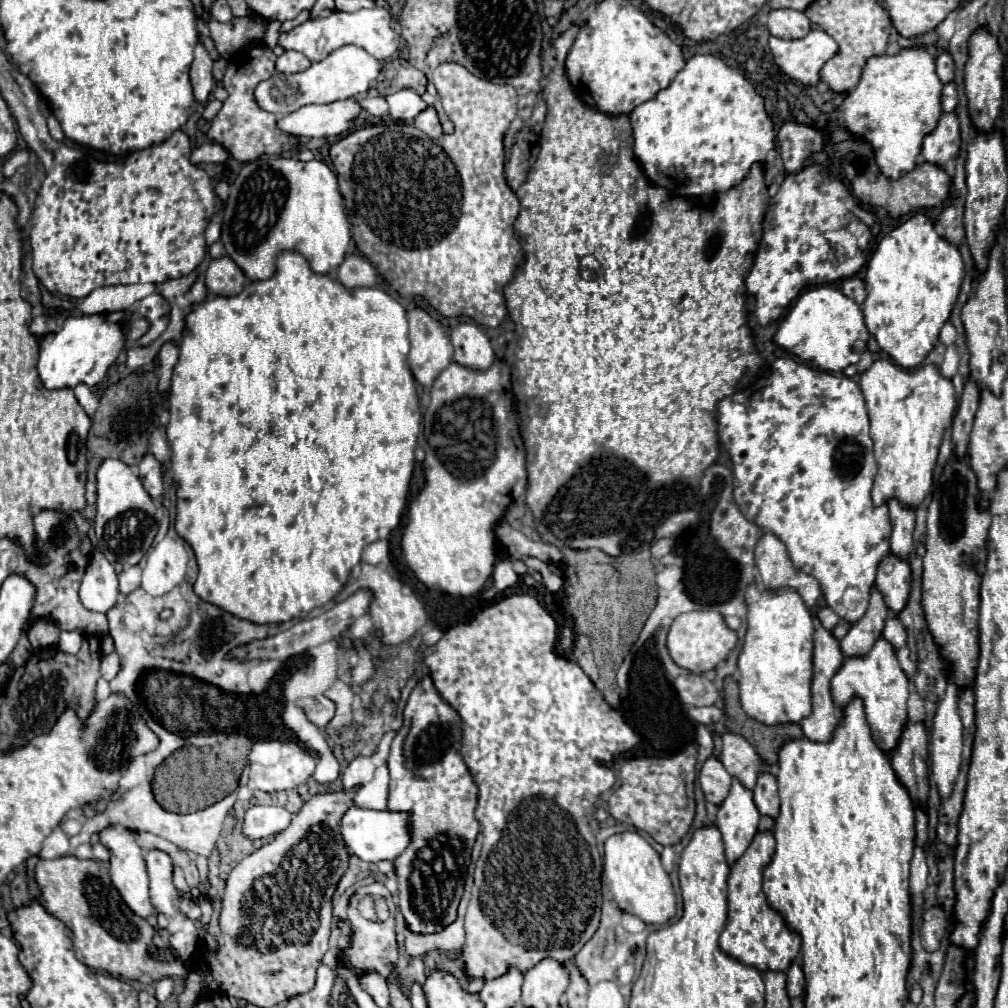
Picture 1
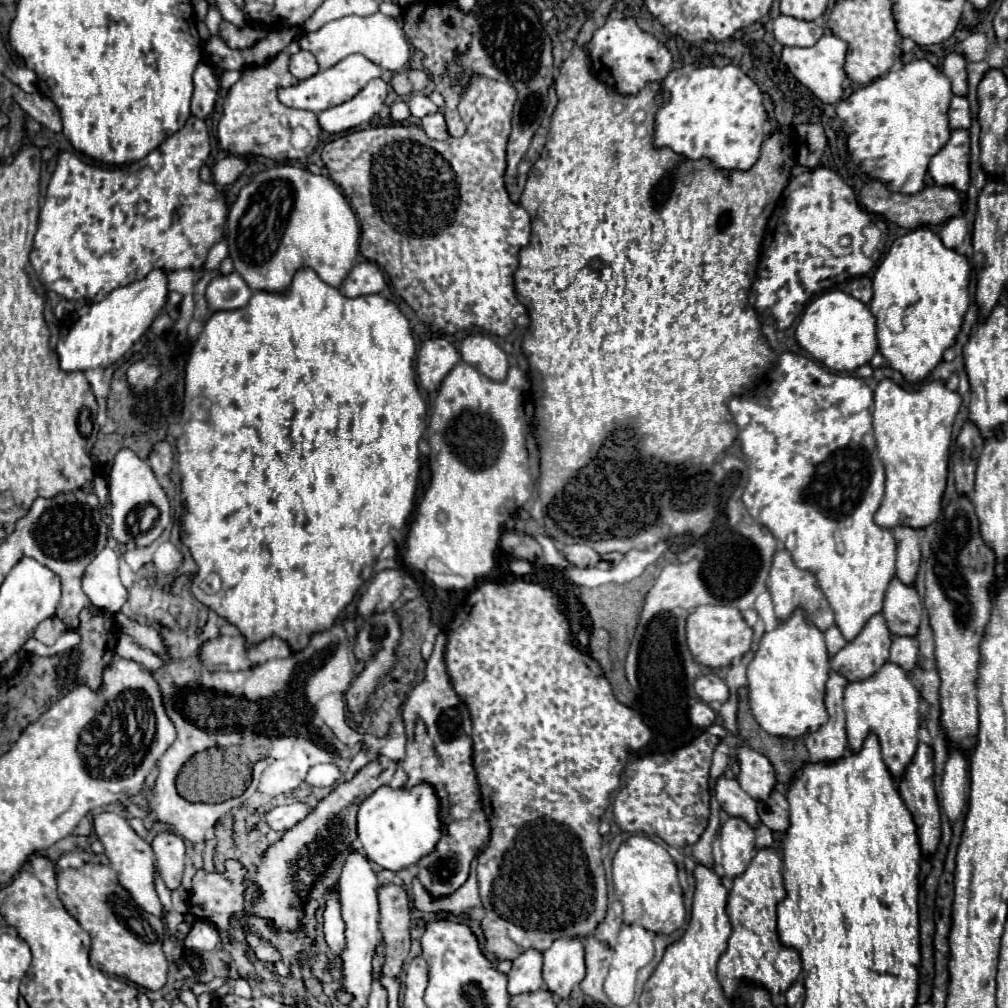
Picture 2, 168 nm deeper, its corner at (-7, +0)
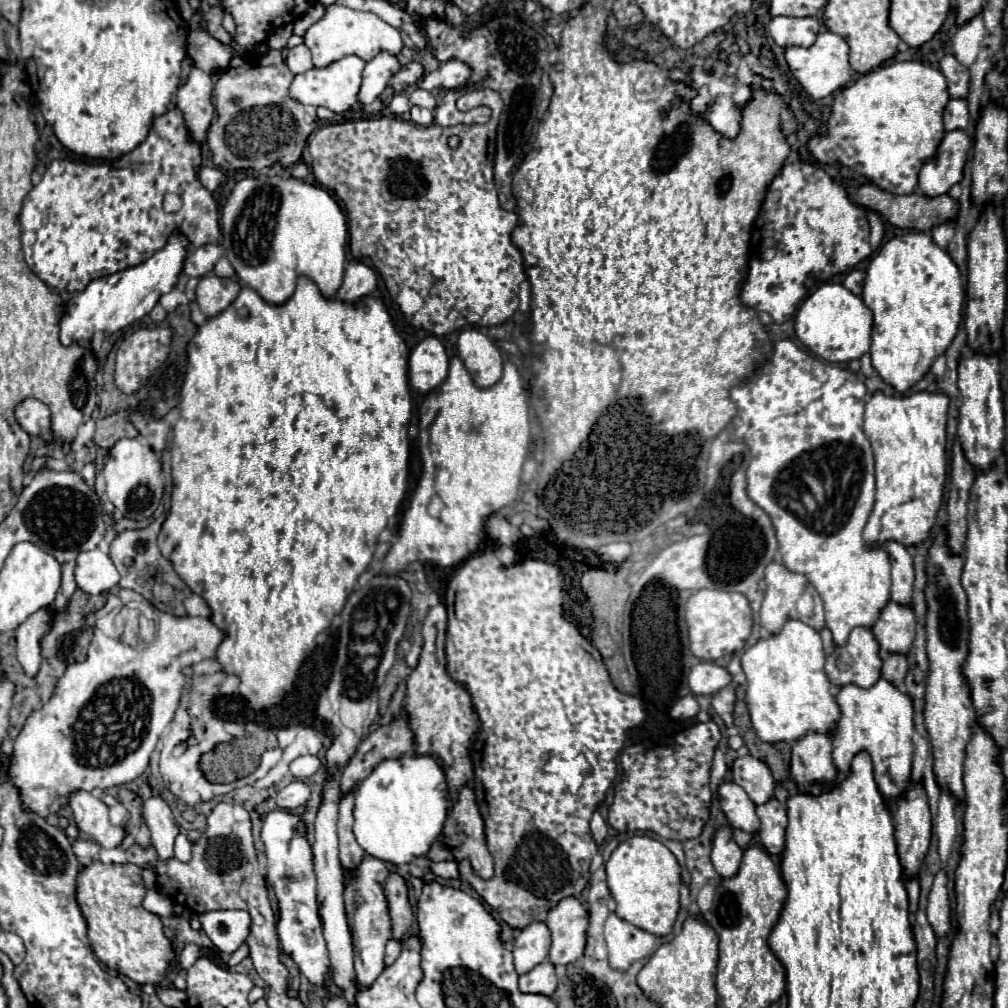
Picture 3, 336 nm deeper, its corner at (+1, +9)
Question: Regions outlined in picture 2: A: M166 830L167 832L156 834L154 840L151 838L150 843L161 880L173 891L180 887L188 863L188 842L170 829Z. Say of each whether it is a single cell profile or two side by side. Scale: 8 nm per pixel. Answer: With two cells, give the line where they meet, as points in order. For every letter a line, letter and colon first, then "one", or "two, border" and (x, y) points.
A: one

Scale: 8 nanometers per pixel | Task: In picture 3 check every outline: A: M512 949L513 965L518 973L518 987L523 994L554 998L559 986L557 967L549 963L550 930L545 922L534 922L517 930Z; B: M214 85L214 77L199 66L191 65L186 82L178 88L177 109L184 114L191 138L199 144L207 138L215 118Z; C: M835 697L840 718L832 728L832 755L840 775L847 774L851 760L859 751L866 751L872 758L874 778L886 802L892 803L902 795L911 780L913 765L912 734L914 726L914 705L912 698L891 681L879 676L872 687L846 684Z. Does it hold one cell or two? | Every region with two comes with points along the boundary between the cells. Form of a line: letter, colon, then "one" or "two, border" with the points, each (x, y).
A: two, border (547, 960), (540, 962), (531, 970), (519, 976)
B: one
C: one

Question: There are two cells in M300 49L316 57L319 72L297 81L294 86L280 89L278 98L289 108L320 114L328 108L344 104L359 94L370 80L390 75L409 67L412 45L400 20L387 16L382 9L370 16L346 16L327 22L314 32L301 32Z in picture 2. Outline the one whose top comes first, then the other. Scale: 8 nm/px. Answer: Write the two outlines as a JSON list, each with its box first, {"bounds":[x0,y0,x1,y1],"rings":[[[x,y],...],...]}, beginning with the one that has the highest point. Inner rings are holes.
[{"bounds":[297,9,412,75],"rings":[[[382,9],[370,16],[346,16],[327,22],[314,32],[301,32],[297,40],[300,49],[316,57],[319,70],[327,70],[344,60],[350,54],[362,54],[390,75],[409,67],[412,45],[404,32],[400,20],[387,16]]]},{"bounds":[278,54,385,115],"rings":[[[350,54],[350,56],[327,70],[319,70],[317,74],[307,78],[307,80],[297,81],[294,86],[280,89],[278,98],[282,104],[289,106],[289,108],[310,111],[318,115],[328,108],[352,100],[356,94],[359,94],[370,83],[370,80],[384,76],[385,72],[377,64],[368,60],[366,56]]]}]

